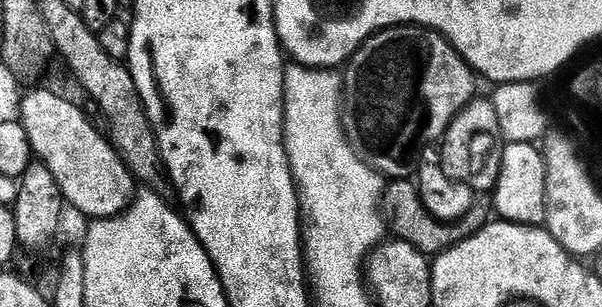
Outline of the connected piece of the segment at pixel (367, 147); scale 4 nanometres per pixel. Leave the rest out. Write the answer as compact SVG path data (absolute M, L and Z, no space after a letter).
M401 25L376 33L364 41L344 71L341 124L345 133L352 133L353 128L356 130L359 139L353 143L356 156L392 180L409 179L415 173L415 164L424 148L437 143L452 119L477 95L477 73L460 56L459 50L440 32L415 25Z

